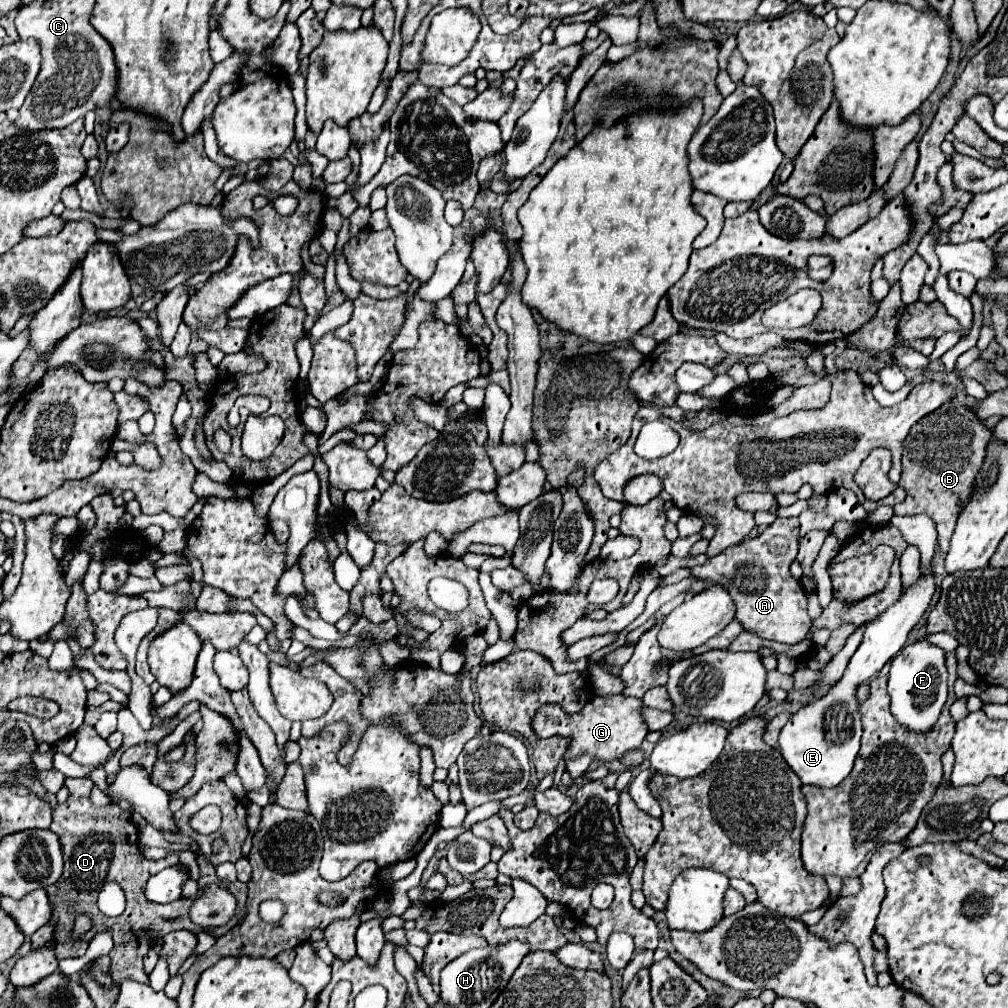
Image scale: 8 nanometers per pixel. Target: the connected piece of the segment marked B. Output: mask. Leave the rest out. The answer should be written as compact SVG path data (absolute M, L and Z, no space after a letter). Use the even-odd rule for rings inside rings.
M950 399L940 405L934 413L914 425L904 441L902 455L902 477L900 487L906 491L906 499L894 505L896 515L926 513L938 531L938 549L948 553L950 537L962 505L970 499L974 477L984 461L984 449L992 439L992 431L978 423L960 401Z

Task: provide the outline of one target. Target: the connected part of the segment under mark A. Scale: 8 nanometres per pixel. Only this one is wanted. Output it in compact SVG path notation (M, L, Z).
M776 517L762 535L728 547L720 555L694 567L692 575L706 579L708 585L722 585L732 593L736 619L746 631L756 631L762 639L794 645L802 641L812 625L806 613L806 593L798 579L790 575L790 565L798 553L798 517Z

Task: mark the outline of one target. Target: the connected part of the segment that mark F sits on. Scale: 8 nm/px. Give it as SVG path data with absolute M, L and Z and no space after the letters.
M920 641L906 645L892 661L888 673L888 693L890 693L890 713L892 717L914 733L930 733L936 725L942 705L948 695L948 671L946 671L946 651L938 645Z

